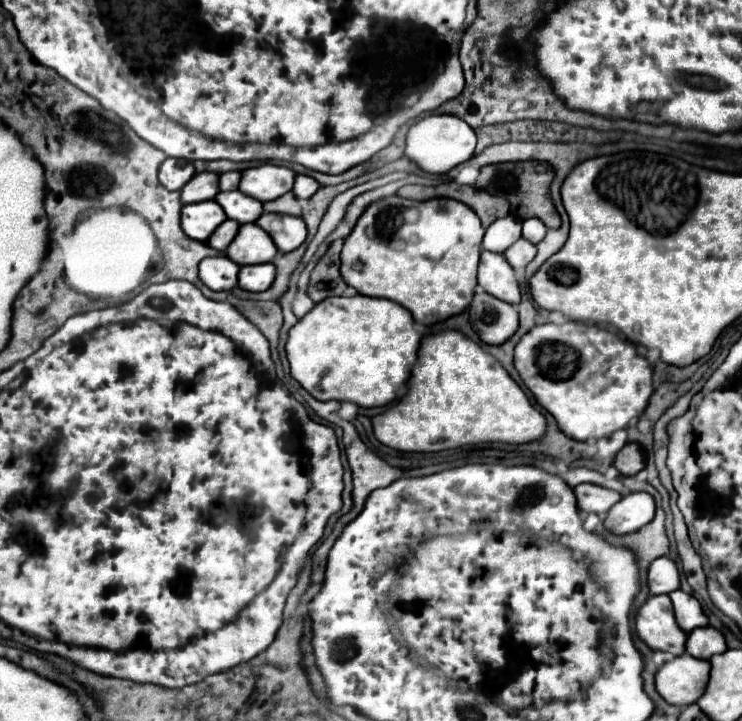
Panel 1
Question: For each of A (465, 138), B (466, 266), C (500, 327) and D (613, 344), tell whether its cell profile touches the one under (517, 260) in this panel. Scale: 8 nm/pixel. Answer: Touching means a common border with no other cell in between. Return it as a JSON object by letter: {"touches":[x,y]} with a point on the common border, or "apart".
{"A":"apart","B":"apart","C":"apart","D":"apart"}

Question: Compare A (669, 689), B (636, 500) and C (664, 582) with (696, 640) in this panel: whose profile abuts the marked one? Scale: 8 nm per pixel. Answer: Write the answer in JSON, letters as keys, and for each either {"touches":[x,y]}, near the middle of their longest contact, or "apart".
{"A":{"touches":[696,657]},"B":"apart","C":"apart"}

